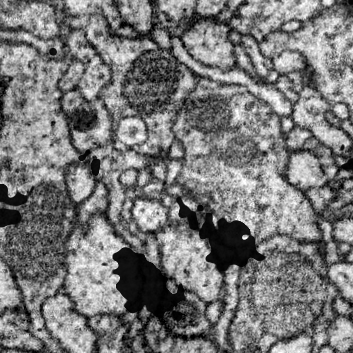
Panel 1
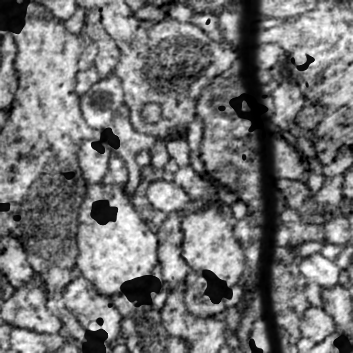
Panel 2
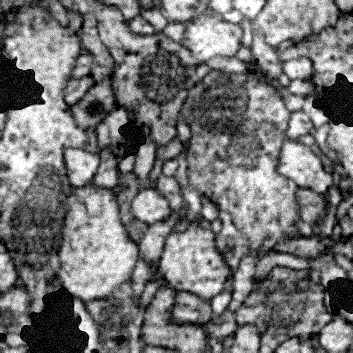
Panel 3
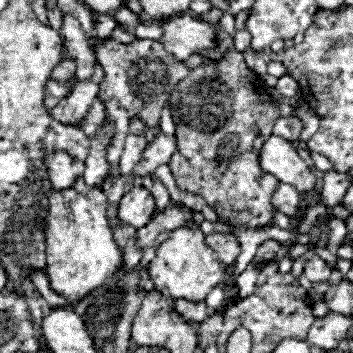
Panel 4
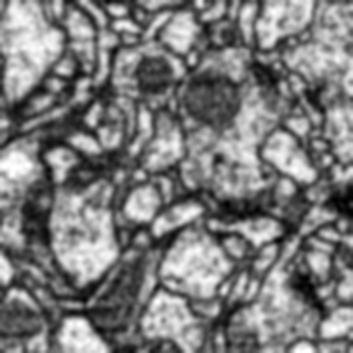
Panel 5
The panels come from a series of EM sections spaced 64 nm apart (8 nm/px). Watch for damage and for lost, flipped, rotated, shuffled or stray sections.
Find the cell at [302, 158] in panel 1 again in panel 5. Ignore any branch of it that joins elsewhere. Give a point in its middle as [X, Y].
[283, 151]

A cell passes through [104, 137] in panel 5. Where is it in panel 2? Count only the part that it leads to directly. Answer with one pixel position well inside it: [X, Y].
[117, 175]

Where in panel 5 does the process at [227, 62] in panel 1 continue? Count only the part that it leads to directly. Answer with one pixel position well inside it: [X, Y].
[184, 31]

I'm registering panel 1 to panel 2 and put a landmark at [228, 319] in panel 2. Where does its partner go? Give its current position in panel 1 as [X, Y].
[215, 333]

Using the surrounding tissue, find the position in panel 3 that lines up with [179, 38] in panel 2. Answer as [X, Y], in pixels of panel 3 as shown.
[165, 51]

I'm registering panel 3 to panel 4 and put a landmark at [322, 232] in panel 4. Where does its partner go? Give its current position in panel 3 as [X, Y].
[333, 233]

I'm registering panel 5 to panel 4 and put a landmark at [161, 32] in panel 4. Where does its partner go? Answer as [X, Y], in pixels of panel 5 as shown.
[167, 30]

